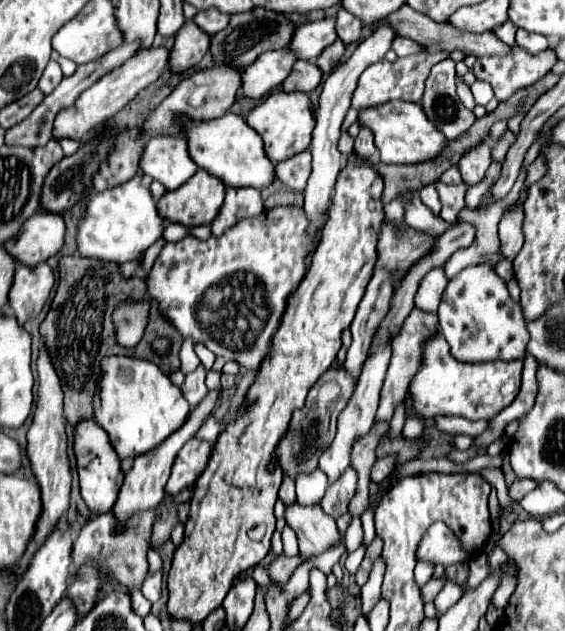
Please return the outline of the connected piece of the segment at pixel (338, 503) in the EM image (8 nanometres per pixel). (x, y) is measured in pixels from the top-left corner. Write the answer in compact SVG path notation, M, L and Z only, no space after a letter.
M353 469L345 471L345 473L337 479L337 483L331 483L331 485L327 487L327 493L325 493L323 503L321 503L323 511L325 511L327 515L331 515L333 519L337 519L337 517L341 517L343 513L347 513L347 503L349 503L349 499L351 499L353 493L355 493L355 485L357 485L357 473L355 473Z

